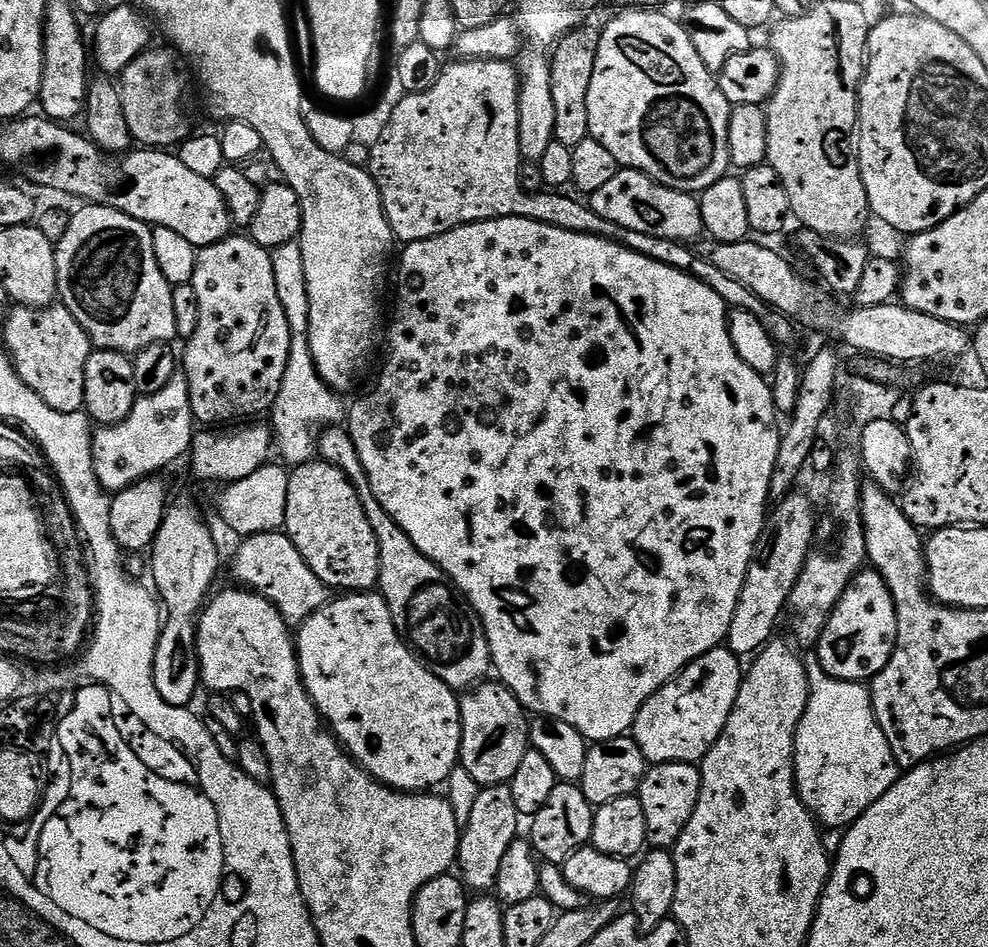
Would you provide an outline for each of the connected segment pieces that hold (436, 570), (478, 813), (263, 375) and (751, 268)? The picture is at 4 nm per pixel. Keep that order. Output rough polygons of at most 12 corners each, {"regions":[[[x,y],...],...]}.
{"regions":[[[351,436],[319,459],[354,486],[401,640],[453,690],[493,671],[480,615],[376,501]],[[511,787],[478,794],[462,829],[459,875],[495,889],[522,817]],[[197,251],[196,424],[271,413],[292,341],[271,251]],[[752,238],[706,258],[797,325],[880,362],[969,355],[961,325],[893,302],[840,312]]]}

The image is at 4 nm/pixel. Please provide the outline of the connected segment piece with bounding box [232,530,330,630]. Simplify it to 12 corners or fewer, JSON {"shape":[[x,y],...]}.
{"shape":[[283,531],[249,536],[232,560],[241,589],[299,629],[328,585]]}

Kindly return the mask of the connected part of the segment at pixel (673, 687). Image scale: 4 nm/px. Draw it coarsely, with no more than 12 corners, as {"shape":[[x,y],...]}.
{"shape":[[699,656],[644,703],[649,765],[696,764],[740,697],[741,657]]}

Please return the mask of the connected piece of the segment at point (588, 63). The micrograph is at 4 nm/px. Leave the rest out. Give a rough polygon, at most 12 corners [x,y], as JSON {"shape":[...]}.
{"shape":[[581,26],[555,45],[555,143],[589,139],[586,97],[599,27]]}

